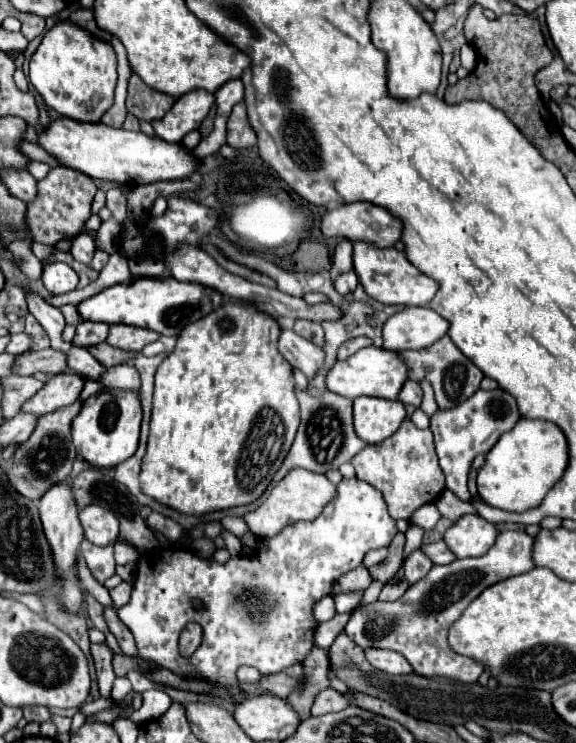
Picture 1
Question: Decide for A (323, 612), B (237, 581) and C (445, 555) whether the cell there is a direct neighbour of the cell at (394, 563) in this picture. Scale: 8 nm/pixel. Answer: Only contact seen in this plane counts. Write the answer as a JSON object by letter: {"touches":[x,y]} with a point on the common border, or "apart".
{"A":"apart","B":{"touches":[393,538]},"C":"apart"}

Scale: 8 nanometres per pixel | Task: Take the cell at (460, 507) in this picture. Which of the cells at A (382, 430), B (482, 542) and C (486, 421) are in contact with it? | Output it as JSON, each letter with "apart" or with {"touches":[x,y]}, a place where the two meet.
{"A":"apart","B":{"touches":[464,515]},"C":{"touches":[457,495]}}

